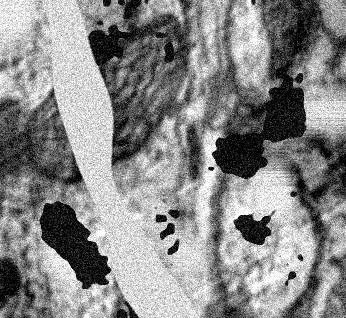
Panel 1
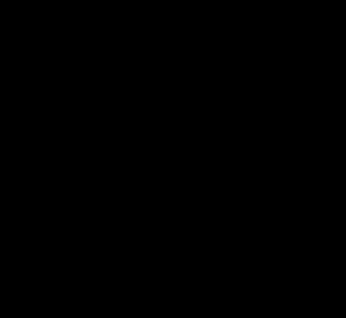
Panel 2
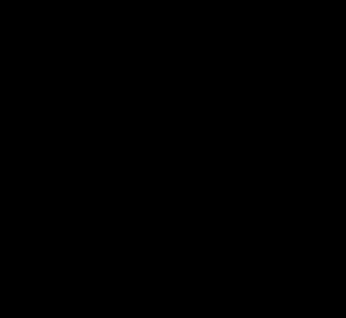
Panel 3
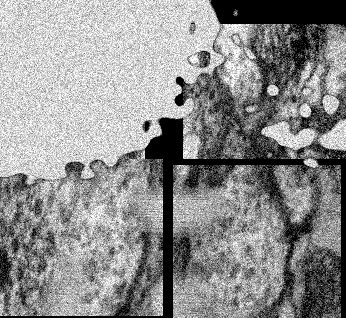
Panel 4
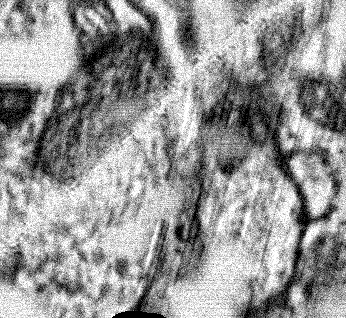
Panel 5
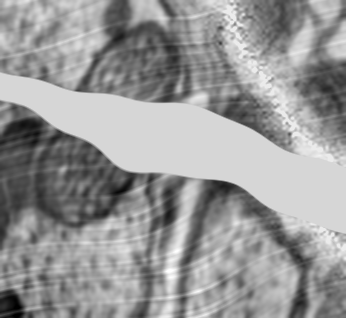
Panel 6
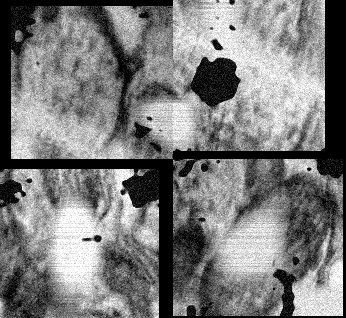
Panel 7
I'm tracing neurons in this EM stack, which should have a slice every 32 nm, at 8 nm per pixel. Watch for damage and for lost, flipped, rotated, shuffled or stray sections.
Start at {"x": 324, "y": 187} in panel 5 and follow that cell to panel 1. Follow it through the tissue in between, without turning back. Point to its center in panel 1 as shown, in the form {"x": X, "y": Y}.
{"x": 306, "y": 155}

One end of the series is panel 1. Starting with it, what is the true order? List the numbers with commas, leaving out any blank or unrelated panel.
1, 6, 7, 4, 5

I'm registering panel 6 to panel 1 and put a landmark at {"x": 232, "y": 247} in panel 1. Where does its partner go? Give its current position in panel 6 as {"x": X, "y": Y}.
{"x": 199, "y": 312}

